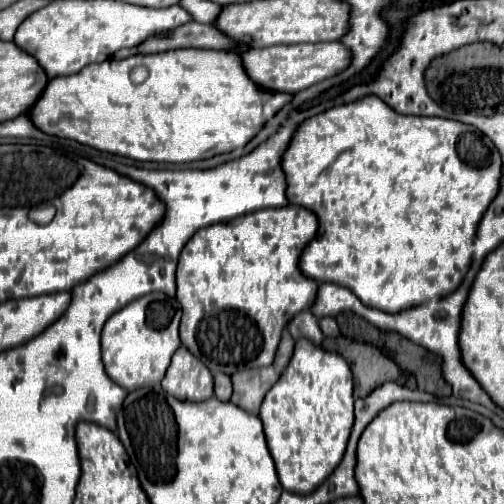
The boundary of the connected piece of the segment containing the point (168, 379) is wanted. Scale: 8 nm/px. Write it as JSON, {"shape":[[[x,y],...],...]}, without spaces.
{"shape":[[[186,347],[176,349],[162,381],[166,393],[184,401],[206,401],[214,395],[214,381],[208,367],[196,361]]]}

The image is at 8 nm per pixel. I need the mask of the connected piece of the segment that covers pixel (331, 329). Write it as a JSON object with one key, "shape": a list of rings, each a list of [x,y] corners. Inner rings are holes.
{"shape":[[[322,317],[320,319],[320,329],[326,337],[338,337],[340,335],[340,329],[338,329],[338,323],[334,317]]]}

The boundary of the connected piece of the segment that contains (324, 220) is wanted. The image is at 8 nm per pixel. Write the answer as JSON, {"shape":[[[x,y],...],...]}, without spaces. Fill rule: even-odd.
{"shape":[[[368,95],[368,97],[362,97],[360,101],[332,107],[324,113],[318,113],[302,121],[298,129],[294,131],[288,149],[284,151],[282,169],[284,169],[284,175],[288,177],[288,189],[286,189],[288,203],[294,201],[296,205],[312,211],[318,217],[318,233],[304,247],[304,253],[300,255],[300,261],[298,261],[300,271],[304,271],[306,277],[310,279],[316,279],[318,283],[336,283],[336,285],[344,285],[352,289],[352,293],[368,307],[374,307],[386,313],[400,313],[424,301],[446,297],[462,283],[472,261],[472,241],[476,235],[476,227],[500,187],[502,161],[492,141],[488,141],[488,137],[472,125],[464,125],[460,121],[450,121],[450,119],[440,119],[440,117],[398,115],[376,95]]]}

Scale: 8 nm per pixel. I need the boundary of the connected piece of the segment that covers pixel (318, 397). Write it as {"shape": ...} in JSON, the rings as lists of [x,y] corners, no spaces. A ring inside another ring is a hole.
{"shape":[[[298,339],[280,381],[266,393],[260,419],[278,479],[290,493],[312,493],[342,461],[354,423],[352,373],[342,355]]]}

